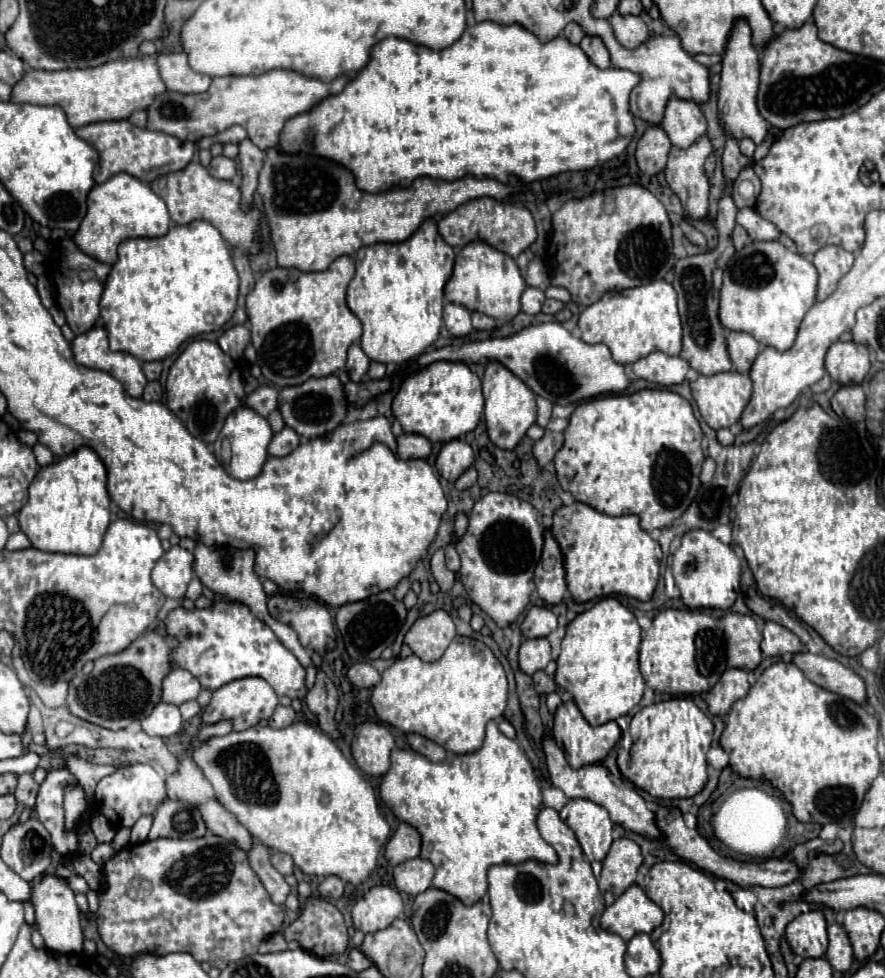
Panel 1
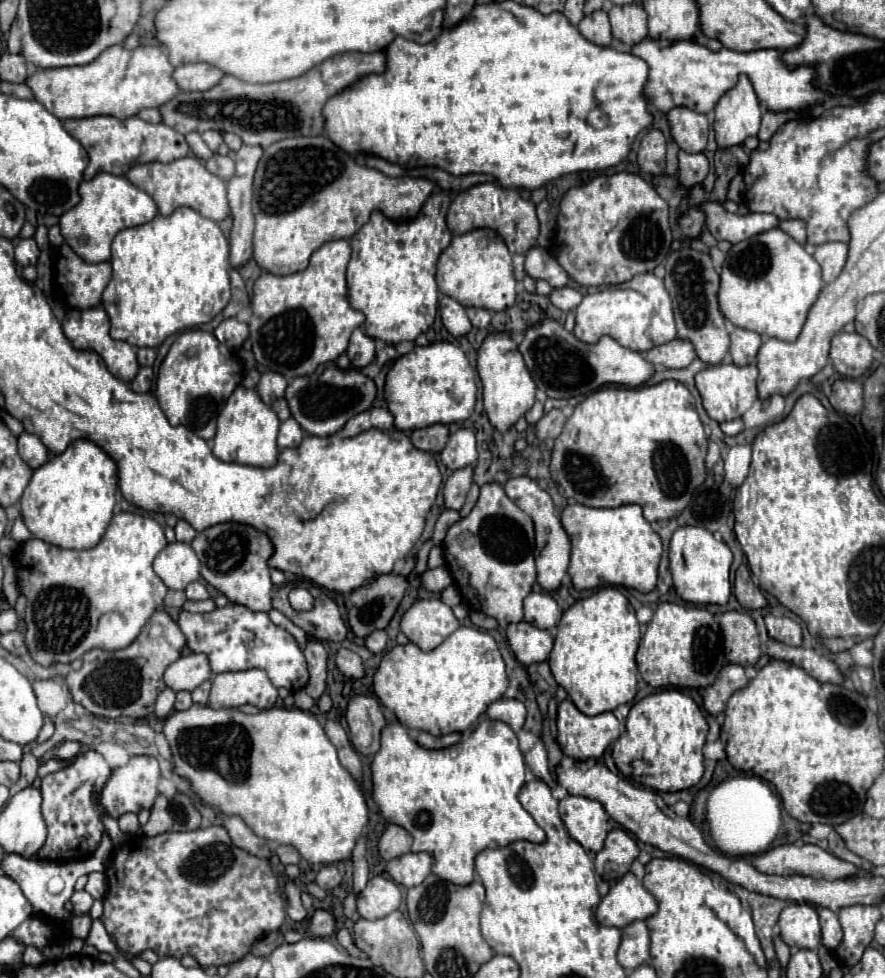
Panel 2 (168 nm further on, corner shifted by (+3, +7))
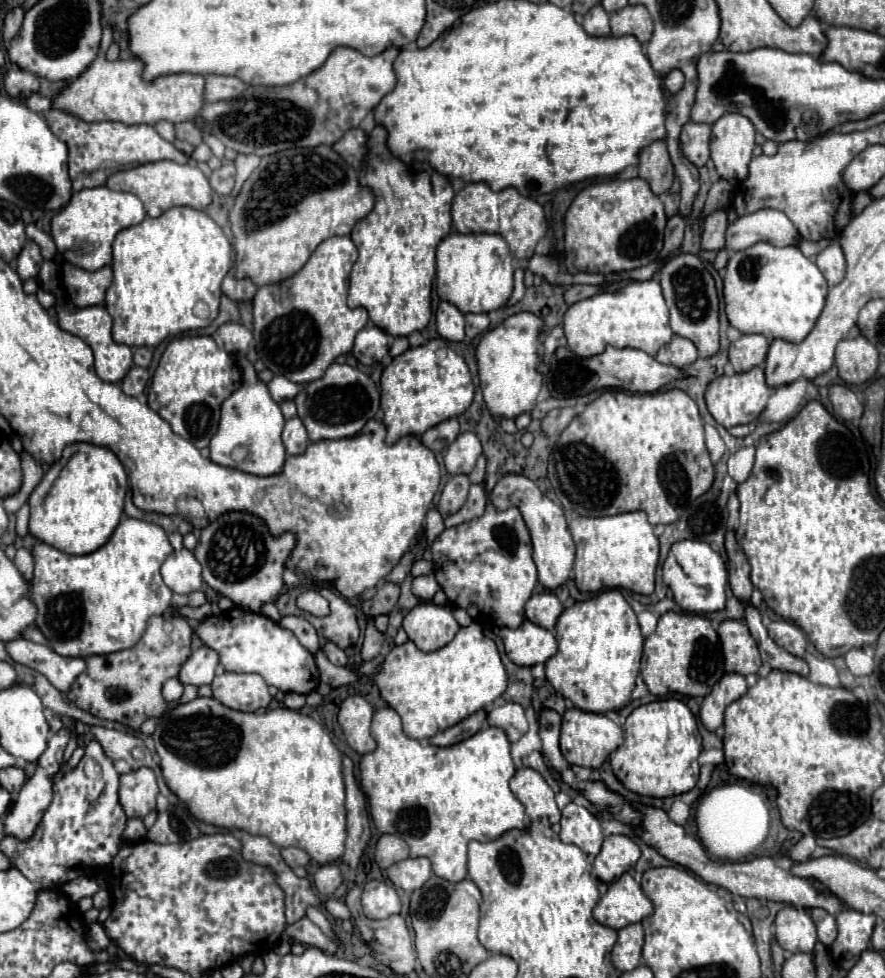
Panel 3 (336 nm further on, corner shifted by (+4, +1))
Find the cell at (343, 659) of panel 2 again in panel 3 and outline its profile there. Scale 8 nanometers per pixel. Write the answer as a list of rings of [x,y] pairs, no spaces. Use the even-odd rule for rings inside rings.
[[[327,641],[325,645],[323,645],[323,649],[321,649],[325,655],[327,655],[327,659],[331,661],[331,663],[335,663],[335,665],[347,665],[347,655],[345,655],[345,651],[341,649],[341,647],[337,647],[335,643],[331,643],[331,641]]]

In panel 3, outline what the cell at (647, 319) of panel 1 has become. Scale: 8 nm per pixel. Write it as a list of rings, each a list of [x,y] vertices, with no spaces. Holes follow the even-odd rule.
[[[655,279],[633,281],[623,285],[623,289],[615,293],[605,291],[569,305],[569,309],[563,315],[563,329],[569,349],[583,359],[603,353],[607,345],[619,349],[633,347],[643,349],[649,355],[657,355],[657,351],[673,337],[673,331],[669,327],[669,309],[661,295],[661,287]]]

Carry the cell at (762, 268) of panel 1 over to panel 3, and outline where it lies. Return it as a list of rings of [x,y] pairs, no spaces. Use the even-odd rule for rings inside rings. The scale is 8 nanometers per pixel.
[[[763,241],[731,253],[723,285],[729,323],[741,333],[759,333],[769,341],[803,341],[815,327],[827,297],[827,281],[813,259],[805,257],[799,247],[775,247]]]

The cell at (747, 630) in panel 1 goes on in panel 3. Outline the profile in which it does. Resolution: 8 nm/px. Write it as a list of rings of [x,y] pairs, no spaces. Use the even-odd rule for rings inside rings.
[[[727,619],[719,625],[719,639],[725,657],[725,671],[749,675],[761,667],[761,655],[755,639],[743,621]]]

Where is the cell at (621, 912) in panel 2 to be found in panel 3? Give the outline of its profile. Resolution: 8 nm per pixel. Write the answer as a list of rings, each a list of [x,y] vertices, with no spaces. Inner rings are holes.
[[[623,873],[599,899],[593,917],[611,929],[623,929],[649,917],[651,911],[653,903],[643,895],[641,885],[629,873]]]

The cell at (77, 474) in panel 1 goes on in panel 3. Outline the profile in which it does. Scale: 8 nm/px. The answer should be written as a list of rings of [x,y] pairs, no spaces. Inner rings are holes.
[[[73,443],[63,451],[63,457],[51,465],[51,469],[43,475],[41,483],[29,497],[31,505],[31,519],[29,519],[29,533],[37,539],[45,541],[47,545],[67,553],[67,555],[87,555],[97,551],[101,545],[107,543],[111,533],[115,531],[125,505],[127,495],[127,473],[119,463],[117,455],[107,447],[95,447],[91,443]]]

